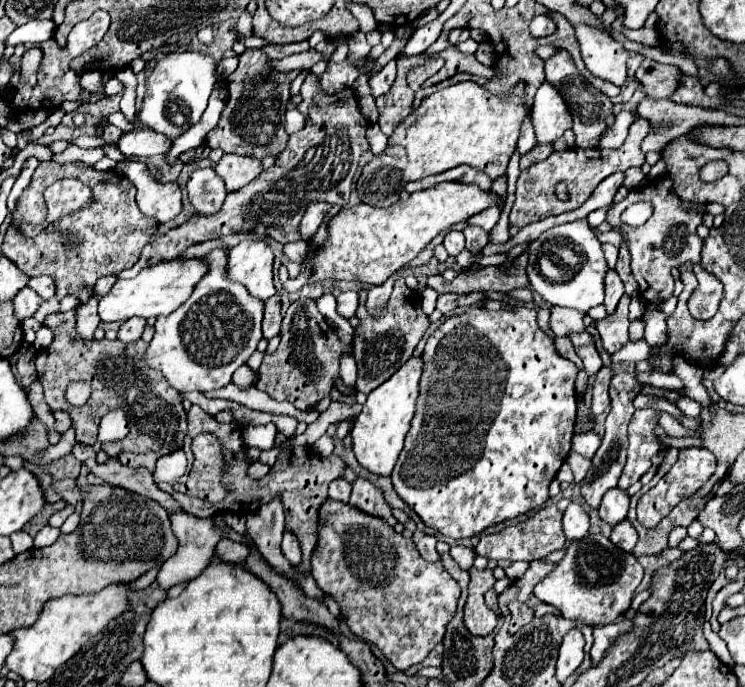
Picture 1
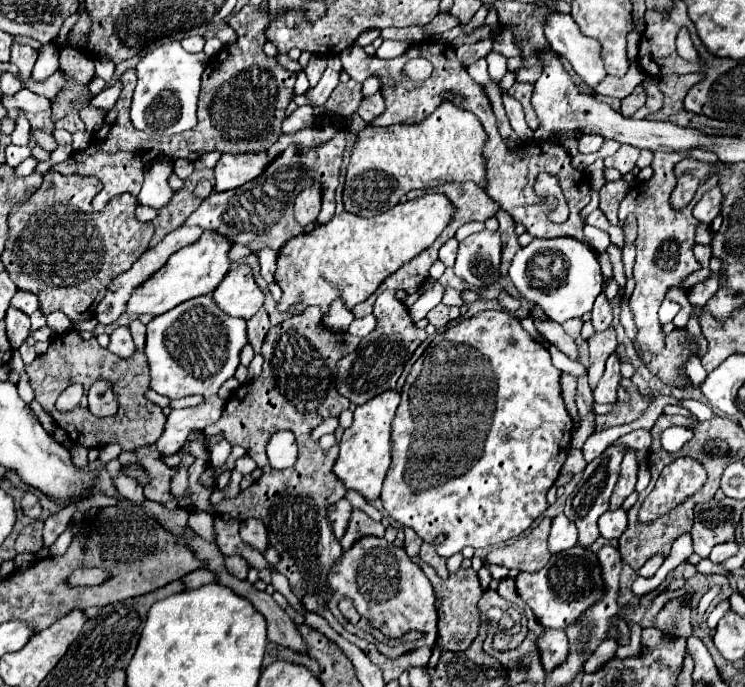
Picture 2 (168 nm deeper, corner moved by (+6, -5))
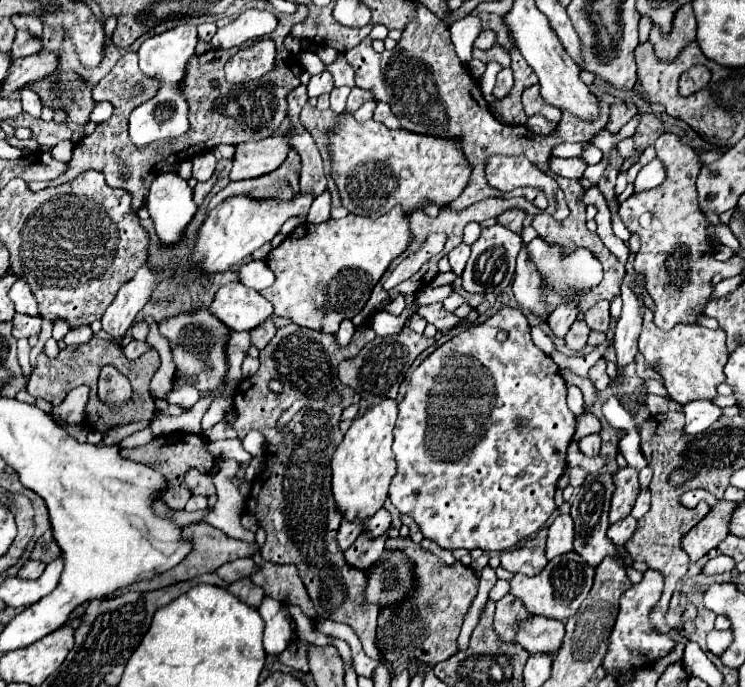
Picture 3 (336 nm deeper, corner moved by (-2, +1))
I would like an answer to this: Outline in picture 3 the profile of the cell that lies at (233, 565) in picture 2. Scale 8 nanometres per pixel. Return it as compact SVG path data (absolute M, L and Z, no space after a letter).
M247 578L247 580L237 580L235 584L229 586L229 592L235 594L235 596L237 596L239 600L243 600L245 604L253 606L253 608L259 606L259 602L261 602L261 598L263 598L263 594L265 594L263 588L259 588L257 584L251 582L251 578Z

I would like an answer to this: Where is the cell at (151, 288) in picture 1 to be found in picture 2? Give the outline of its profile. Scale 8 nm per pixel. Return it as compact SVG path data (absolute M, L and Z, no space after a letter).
M213 230L203 232L195 244L185 246L179 252L175 252L157 274L153 274L139 290L135 290L127 306L127 312L159 316L179 306L185 300L211 294L231 268L231 260L229 260L231 246L233 242L219 232L213 232Z

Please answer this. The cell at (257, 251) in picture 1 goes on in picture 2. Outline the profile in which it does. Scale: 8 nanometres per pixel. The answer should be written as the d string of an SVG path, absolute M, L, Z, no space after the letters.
M239 266L227 274L227 278L213 292L215 304L233 318L249 320L263 306L263 292L253 280L249 266Z

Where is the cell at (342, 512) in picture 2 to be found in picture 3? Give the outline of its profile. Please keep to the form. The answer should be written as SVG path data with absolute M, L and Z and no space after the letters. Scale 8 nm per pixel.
M343 520L339 534L337 534L337 542L341 546L341 550L347 550L351 546L351 542L361 534L363 530L363 520Z

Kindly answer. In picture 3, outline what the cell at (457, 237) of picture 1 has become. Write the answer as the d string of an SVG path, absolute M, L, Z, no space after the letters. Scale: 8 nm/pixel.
M459 244L457 248L453 248L451 252L449 252L449 264L451 264L451 270L457 274L457 276L461 276L461 272L463 272L463 268L465 268L465 262L467 262L467 258L469 258L469 246L467 244Z

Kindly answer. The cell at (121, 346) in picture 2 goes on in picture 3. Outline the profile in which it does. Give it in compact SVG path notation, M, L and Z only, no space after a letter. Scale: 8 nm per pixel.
M131 340L125 348L123 348L123 352L125 352L125 356L129 358L129 360L135 360L135 358L139 358L143 352L147 352L149 350L149 344L145 344L145 342L139 342L139 340Z

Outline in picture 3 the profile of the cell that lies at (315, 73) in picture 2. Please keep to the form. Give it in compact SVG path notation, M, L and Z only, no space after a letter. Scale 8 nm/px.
M323 70L317 76L311 76L311 82L309 82L307 90L309 90L309 98L317 98L317 96L321 96L325 92L331 92L333 90L331 72L329 70Z

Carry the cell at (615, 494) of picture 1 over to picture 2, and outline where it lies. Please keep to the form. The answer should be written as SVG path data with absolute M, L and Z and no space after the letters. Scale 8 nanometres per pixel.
M623 508L613 510L613 512L605 512L599 518L599 532L603 538L607 540L617 540L621 538L621 534L627 530L627 514Z

